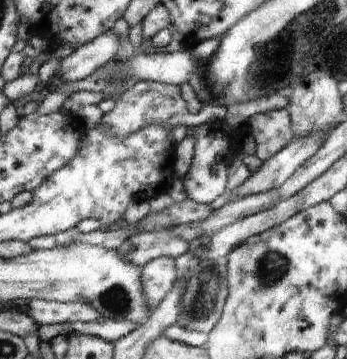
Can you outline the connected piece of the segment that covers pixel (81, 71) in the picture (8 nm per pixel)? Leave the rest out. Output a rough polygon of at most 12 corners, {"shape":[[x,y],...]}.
{"shape":[[111,30],[73,50],[54,76],[78,82],[114,59],[122,40]]}

